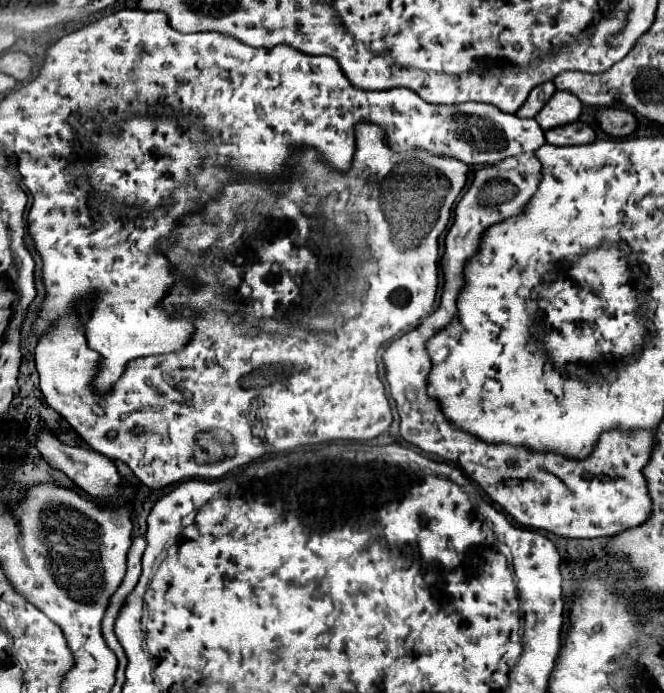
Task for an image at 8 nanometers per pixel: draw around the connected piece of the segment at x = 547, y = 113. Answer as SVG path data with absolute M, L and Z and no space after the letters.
M556 91L534 119L544 131L548 131L552 127L578 121L580 113L582 113L582 103L578 101L578 97L566 91Z

